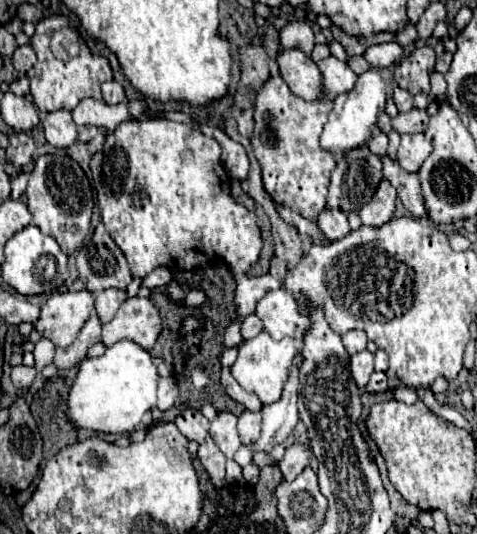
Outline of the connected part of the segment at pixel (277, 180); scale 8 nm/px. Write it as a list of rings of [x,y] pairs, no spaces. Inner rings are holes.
[[[335,57],[319,61],[323,73],[323,97],[319,101],[305,101],[293,95],[281,75],[271,75],[269,81],[257,91],[255,99],[255,131],[251,137],[251,147],[261,165],[263,185],[271,199],[307,219],[317,219],[321,209],[325,209],[329,175],[337,165],[335,155],[319,147],[319,137],[333,109],[333,99],[339,93],[353,89],[357,75],[351,67]]]

